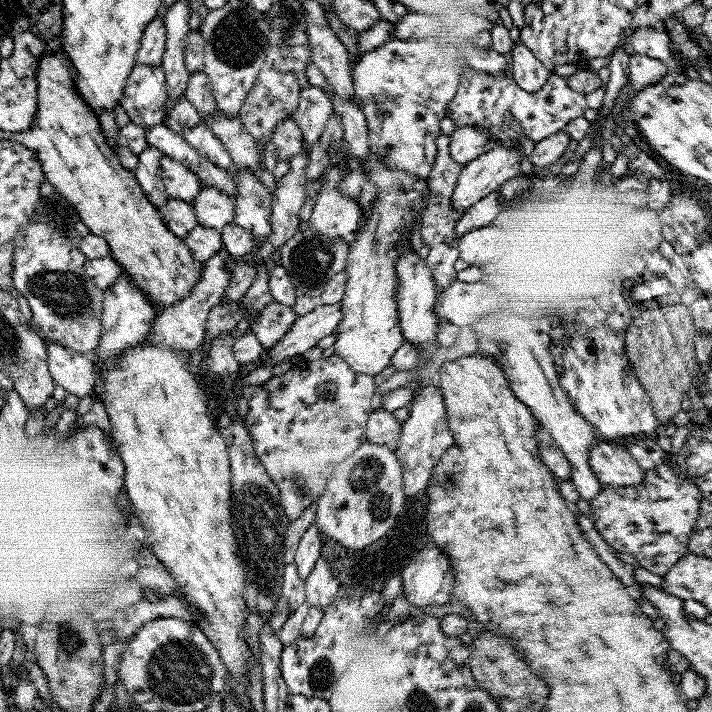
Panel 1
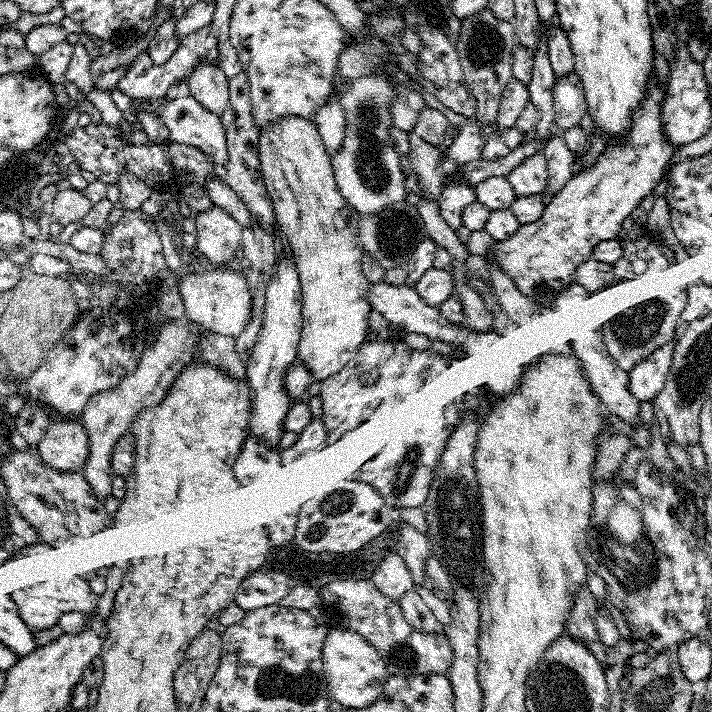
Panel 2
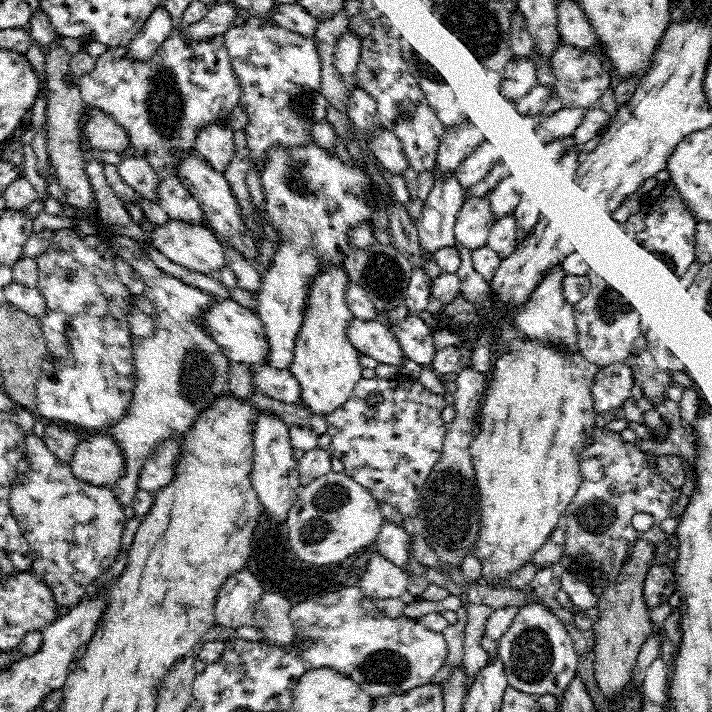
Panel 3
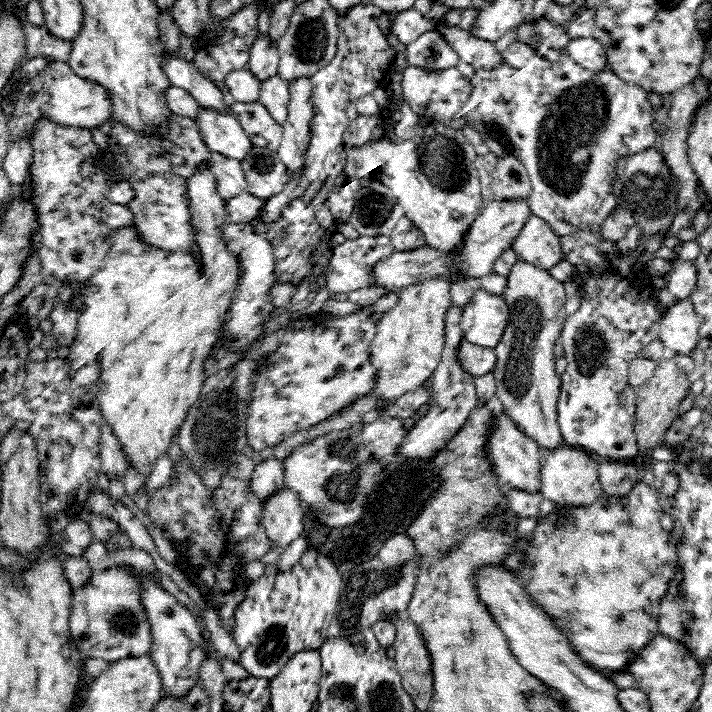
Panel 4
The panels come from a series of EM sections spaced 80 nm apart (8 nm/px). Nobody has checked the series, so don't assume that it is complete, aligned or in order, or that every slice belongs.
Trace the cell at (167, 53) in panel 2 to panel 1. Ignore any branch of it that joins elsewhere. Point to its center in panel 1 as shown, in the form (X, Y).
(532, 76)

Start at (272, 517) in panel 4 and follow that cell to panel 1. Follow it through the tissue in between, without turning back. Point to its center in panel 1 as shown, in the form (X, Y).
(321, 587)

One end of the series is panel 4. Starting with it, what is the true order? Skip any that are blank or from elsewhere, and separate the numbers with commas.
4, 3, 1, 2

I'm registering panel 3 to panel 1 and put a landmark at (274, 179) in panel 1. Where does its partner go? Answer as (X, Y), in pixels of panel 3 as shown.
(415, 201)

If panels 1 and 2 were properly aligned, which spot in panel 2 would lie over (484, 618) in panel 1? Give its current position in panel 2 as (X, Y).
(211, 614)

